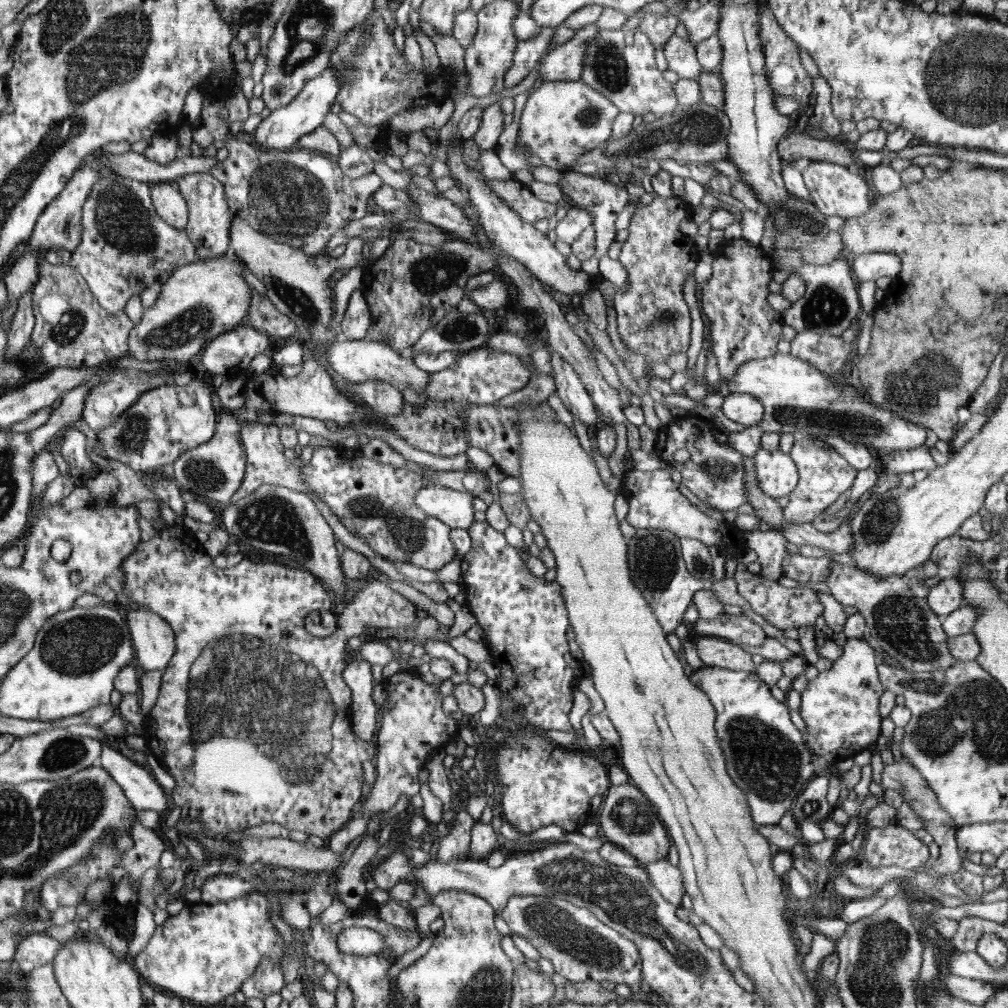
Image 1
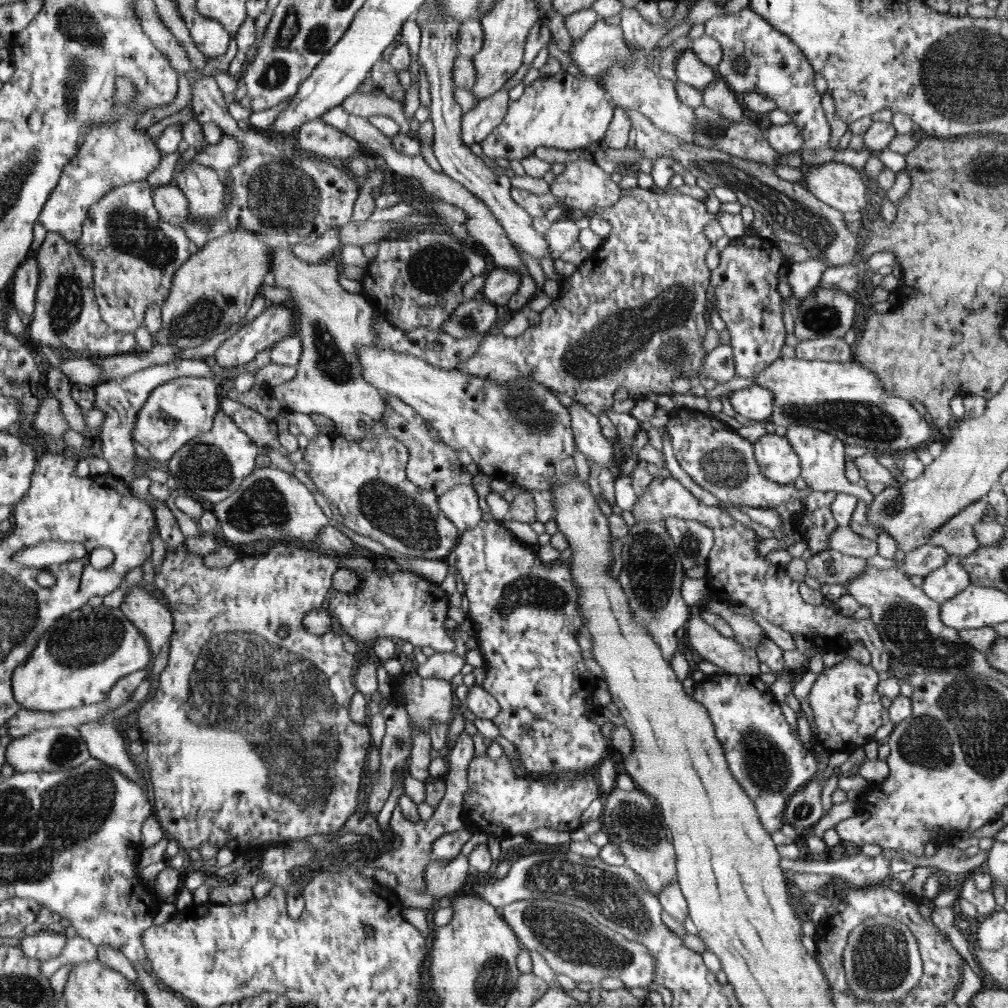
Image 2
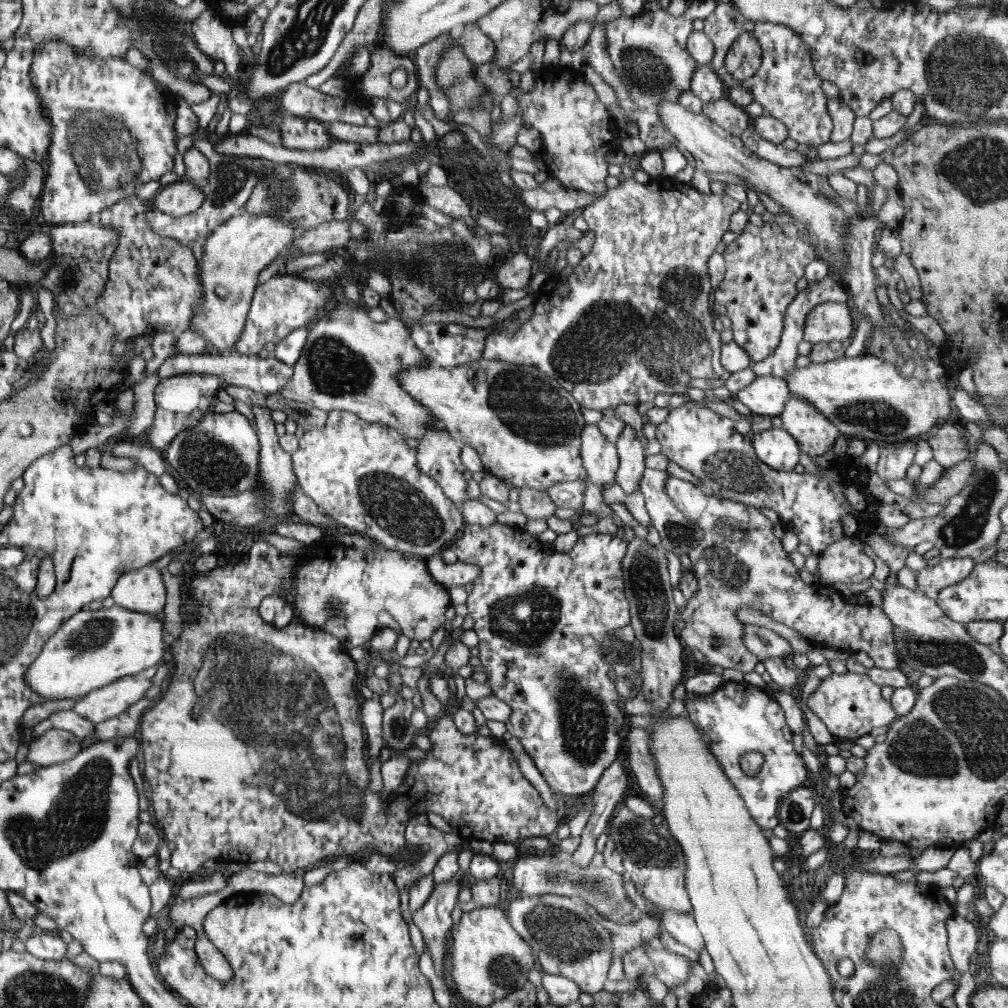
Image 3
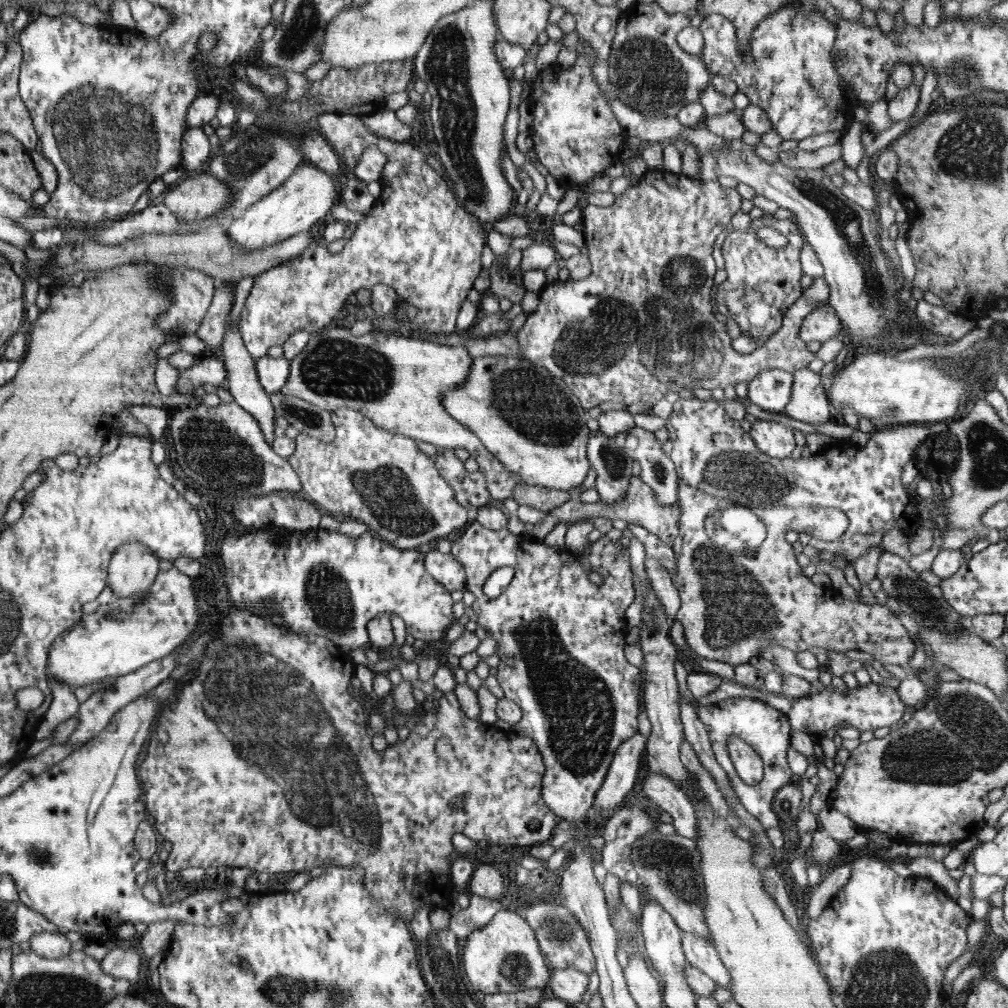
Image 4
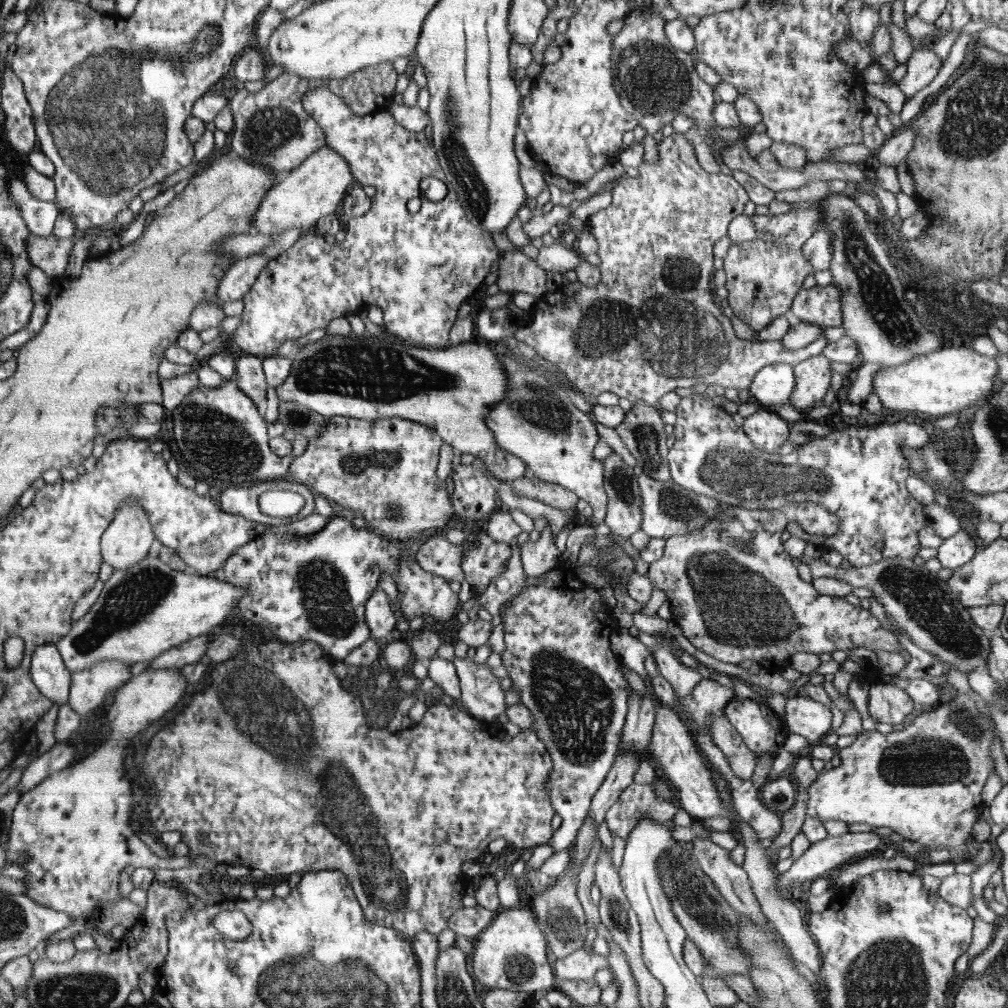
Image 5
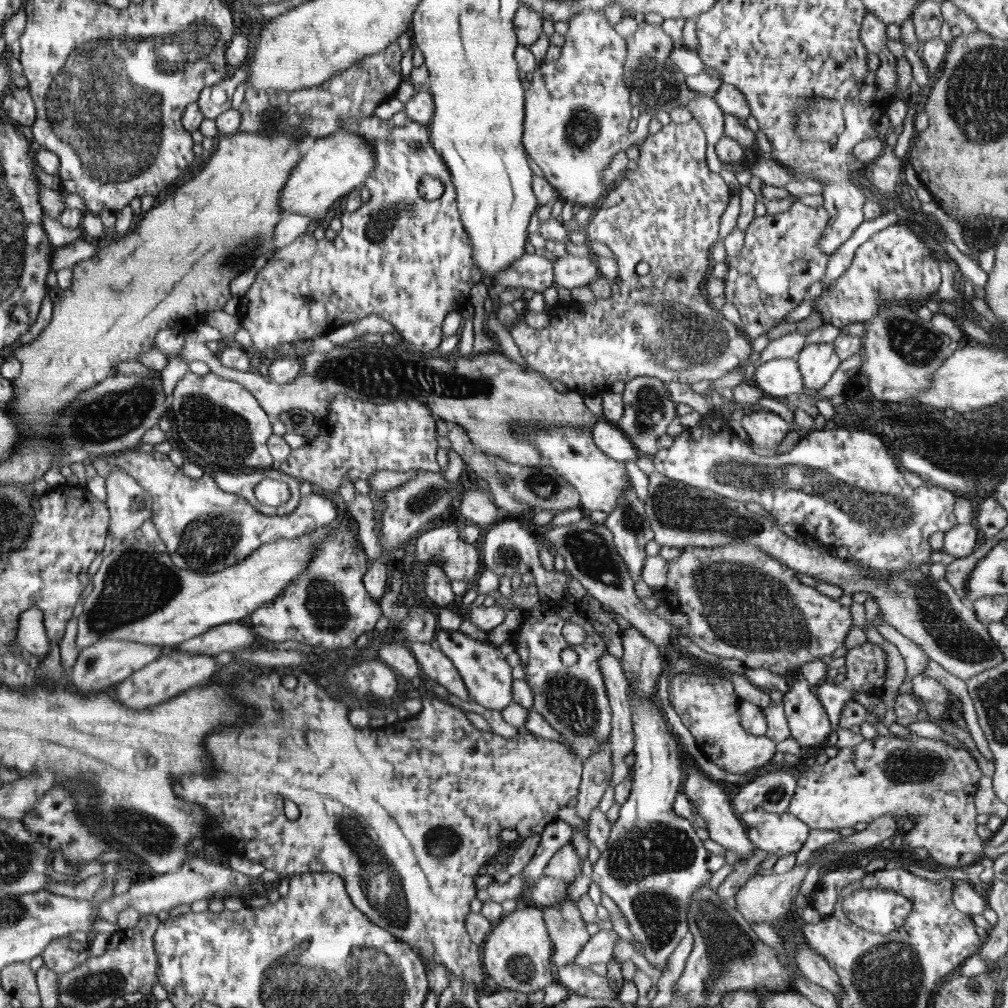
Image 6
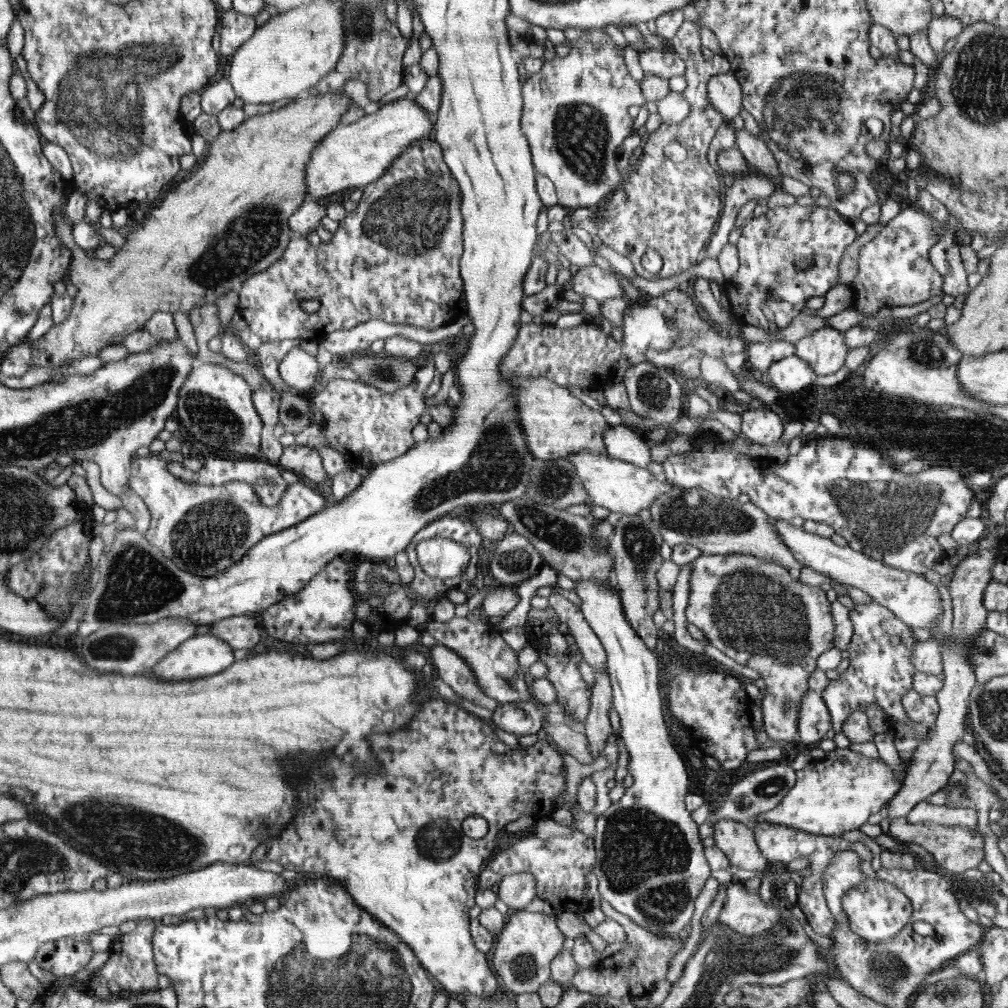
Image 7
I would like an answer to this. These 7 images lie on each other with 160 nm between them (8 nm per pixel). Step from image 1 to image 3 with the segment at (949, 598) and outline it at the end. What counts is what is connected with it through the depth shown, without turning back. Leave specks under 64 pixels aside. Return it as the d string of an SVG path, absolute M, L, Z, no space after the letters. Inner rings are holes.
M942 559L939 564L927 566L917 573L917 588L936 599L940 590L964 580L973 566L972 559Z

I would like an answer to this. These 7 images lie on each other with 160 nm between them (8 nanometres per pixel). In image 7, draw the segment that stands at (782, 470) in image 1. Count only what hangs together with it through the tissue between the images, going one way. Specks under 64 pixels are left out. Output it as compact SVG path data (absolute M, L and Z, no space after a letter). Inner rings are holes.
M774 408L746 410L741 415L742 433L766 448L779 442L784 426Z

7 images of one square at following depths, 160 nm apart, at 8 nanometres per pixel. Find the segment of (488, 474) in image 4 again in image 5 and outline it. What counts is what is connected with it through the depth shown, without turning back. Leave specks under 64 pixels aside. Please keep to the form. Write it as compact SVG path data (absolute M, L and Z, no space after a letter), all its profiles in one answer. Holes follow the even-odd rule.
M328 334L318 342L308 342L293 353L292 374L276 387L276 398L295 402L321 413L327 418L351 416L371 420L400 417L425 424L458 452L473 454L496 478L512 482L528 470L522 459L511 455L495 442L494 433L487 427L486 417L495 404L500 404L509 391L507 372L497 355L486 346L463 343L438 349L426 346L390 344L383 337L337 336Z

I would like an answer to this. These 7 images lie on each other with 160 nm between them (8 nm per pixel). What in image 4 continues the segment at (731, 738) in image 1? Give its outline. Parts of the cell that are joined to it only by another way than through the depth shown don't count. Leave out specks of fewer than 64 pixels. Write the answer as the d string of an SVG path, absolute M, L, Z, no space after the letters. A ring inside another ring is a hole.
M730 698L716 702L716 704L708 704L708 706L695 705L695 711L698 720L704 724L716 761L726 772L742 806L755 819L758 819L765 829L778 826L779 820L774 814L772 801L776 792L791 782L793 775L787 762L792 732L787 714L783 714L780 710L776 710L764 702L750 698ZM730 738L744 740L761 757L764 774L760 783L750 786L738 777L728 753Z

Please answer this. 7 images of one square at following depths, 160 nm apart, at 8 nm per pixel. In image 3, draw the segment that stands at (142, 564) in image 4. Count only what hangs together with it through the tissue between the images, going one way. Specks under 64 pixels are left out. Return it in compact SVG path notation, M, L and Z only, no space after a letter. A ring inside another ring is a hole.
M150 564L128 571L117 580L112 600L116 605L136 612L162 615L166 590L160 571Z

